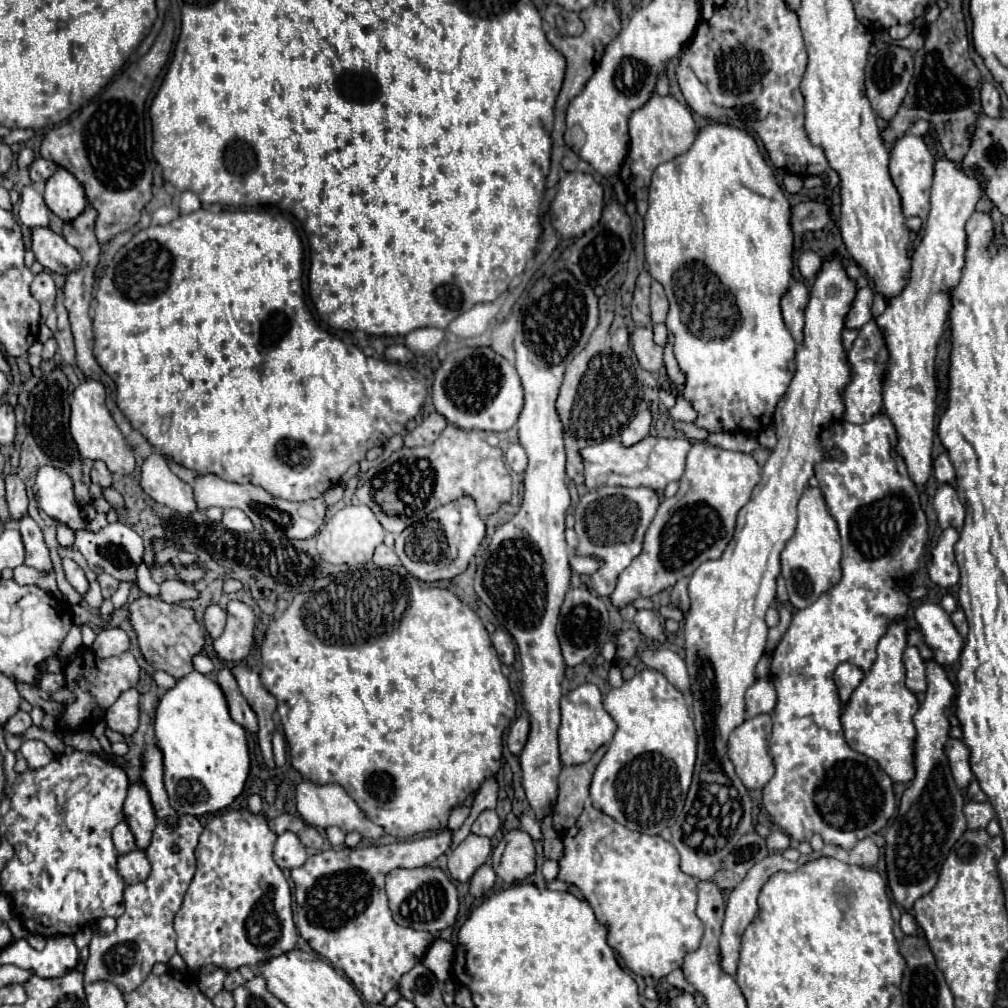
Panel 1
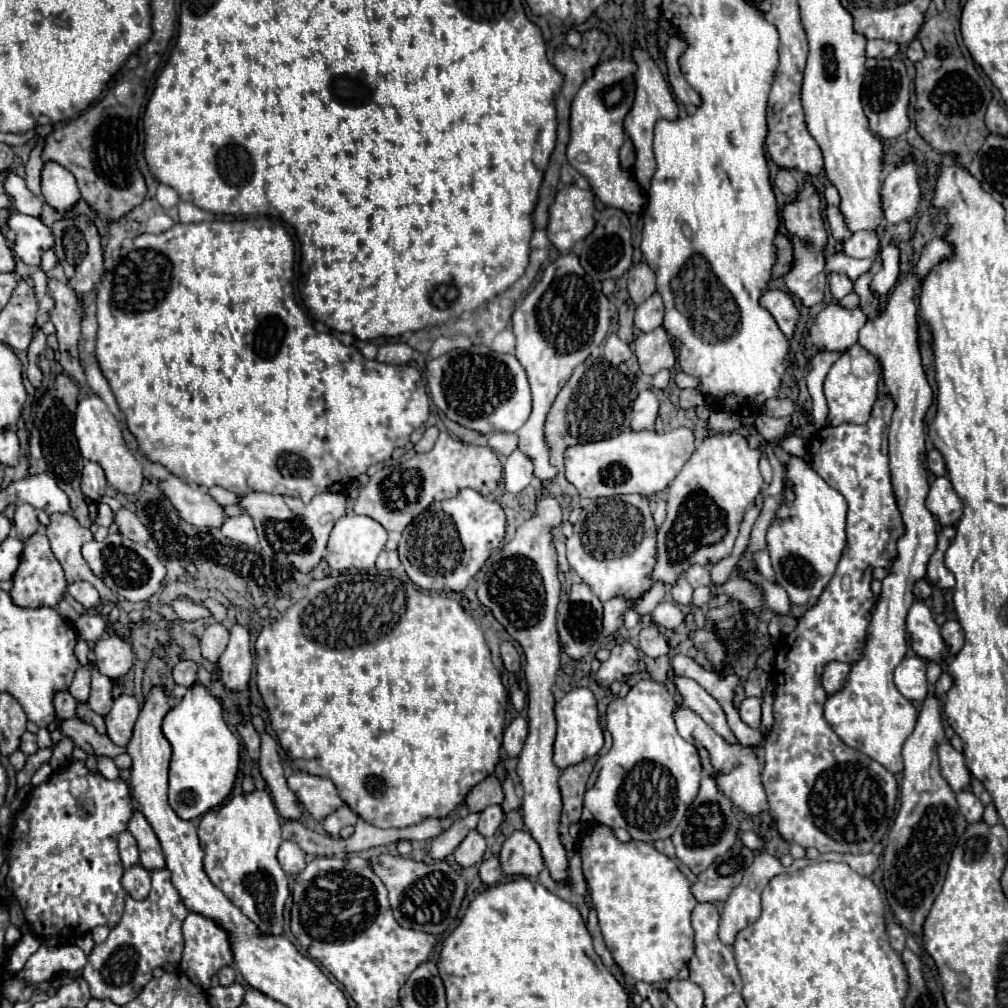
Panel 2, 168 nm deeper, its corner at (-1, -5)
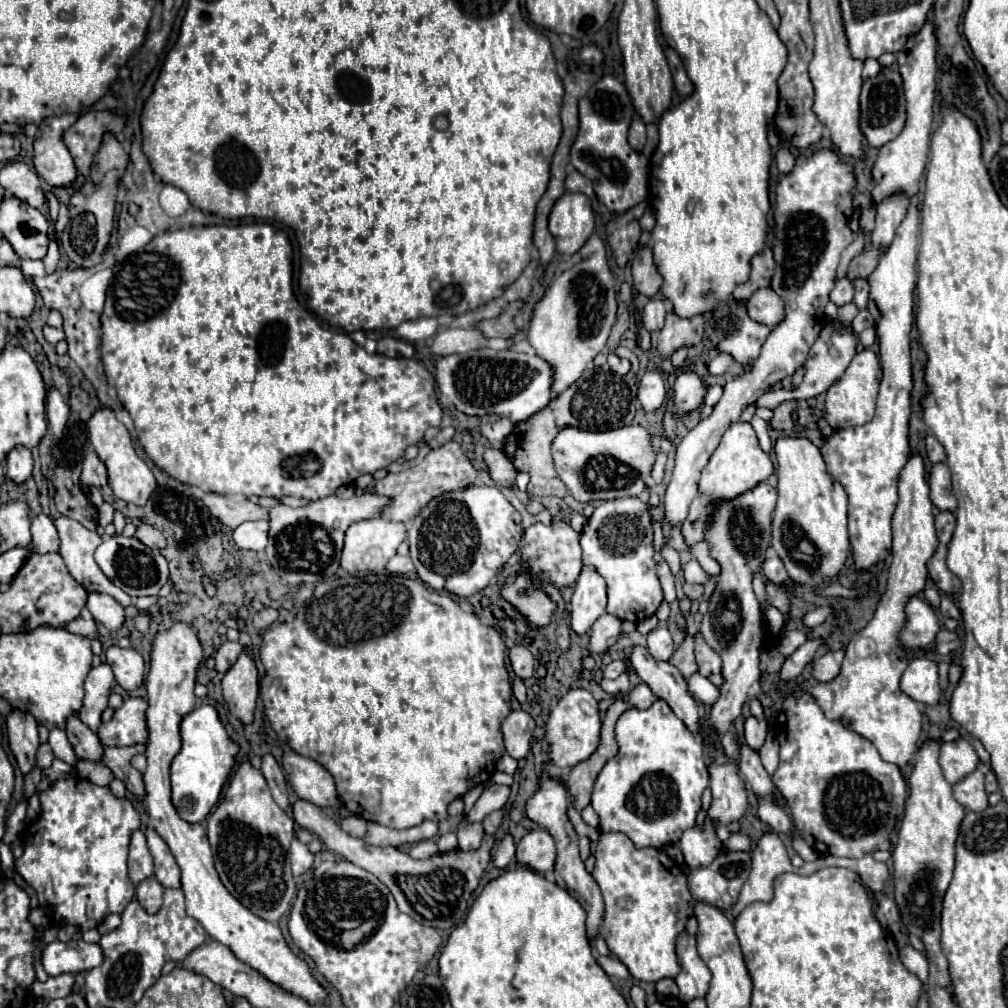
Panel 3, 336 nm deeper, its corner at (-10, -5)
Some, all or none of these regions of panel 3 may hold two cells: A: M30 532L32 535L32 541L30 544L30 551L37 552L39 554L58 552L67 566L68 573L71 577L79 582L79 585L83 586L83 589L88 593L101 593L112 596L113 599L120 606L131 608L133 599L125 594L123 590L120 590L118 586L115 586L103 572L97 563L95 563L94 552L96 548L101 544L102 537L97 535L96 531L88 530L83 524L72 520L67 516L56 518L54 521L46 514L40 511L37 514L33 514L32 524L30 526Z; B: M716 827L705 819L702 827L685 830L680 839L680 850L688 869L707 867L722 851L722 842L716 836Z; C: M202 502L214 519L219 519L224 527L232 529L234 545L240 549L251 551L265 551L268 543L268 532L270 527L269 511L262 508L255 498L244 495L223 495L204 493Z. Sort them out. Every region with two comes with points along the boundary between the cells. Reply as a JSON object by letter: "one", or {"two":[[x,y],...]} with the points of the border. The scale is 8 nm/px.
{"A":{"two":[[54,521],[54,527],[59,539],[58,551]]},"B":"one","C":{"two":[[269,521],[265,519],[244,521],[232,531]]}}

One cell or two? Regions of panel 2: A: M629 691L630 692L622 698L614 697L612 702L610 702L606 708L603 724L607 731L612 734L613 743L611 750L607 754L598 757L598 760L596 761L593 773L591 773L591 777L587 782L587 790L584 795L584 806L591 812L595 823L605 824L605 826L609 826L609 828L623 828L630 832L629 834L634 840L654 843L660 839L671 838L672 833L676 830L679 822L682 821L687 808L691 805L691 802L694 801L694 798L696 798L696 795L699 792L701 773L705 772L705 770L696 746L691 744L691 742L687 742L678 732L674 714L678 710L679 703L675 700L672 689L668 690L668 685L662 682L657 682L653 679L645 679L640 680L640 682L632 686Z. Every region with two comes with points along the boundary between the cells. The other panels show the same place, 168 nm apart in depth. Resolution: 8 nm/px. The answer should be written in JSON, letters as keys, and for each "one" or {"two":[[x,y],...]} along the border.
{"A":"one"}

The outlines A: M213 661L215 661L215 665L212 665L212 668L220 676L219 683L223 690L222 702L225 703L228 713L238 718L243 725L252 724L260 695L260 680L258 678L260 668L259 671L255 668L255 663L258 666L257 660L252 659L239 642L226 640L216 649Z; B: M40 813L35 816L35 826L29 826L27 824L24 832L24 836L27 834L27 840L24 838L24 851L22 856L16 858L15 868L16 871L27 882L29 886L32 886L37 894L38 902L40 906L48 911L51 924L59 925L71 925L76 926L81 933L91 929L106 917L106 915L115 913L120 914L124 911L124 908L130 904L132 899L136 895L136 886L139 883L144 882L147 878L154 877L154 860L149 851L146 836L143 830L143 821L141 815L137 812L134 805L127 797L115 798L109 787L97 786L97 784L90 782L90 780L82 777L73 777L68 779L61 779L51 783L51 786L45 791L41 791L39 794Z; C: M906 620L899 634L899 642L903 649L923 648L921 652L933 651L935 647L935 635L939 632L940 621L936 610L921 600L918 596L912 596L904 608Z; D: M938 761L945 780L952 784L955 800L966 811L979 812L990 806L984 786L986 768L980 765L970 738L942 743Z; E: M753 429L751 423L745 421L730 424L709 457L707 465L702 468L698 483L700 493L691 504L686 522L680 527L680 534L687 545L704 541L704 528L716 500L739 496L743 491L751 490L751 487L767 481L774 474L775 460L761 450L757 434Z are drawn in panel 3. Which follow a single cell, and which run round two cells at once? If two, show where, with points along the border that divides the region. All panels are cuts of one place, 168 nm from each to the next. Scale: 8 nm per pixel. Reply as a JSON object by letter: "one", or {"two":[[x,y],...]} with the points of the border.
{"A":{"two":[[243,648],[230,668],[220,676]]},"B":{"two":[[142,828],[138,828],[130,836],[127,852],[127,874],[130,882],[135,887]]},"C":"one","D":{"two":[[979,765],[965,775],[952,785]]},"E":"one"}

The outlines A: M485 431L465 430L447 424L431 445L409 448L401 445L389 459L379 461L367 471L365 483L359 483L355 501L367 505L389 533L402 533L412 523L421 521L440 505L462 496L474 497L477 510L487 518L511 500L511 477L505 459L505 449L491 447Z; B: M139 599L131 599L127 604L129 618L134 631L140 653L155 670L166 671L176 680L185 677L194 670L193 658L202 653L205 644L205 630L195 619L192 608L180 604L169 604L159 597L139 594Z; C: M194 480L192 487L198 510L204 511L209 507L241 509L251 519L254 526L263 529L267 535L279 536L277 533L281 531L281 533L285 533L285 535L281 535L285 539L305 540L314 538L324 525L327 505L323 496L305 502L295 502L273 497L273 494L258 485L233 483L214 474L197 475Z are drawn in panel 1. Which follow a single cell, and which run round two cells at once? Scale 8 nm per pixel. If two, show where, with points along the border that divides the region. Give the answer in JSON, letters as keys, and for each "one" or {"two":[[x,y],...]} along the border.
{"A":"one","B":"one","C":"one"}

